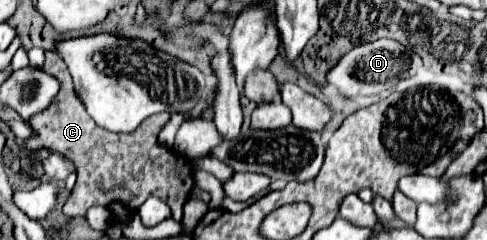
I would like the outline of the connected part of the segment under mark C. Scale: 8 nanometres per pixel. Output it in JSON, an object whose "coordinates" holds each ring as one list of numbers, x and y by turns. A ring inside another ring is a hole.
{"coordinates":[[57,51,45,53,43,69,55,75,61,81,61,91,55,97,55,103,43,115,35,115,29,125,35,129,37,137,25,141,27,149,49,149,65,153,77,167,77,183,63,205,63,213,67,217,85,217,85,211,93,205,109,205,111,201,125,203,131,211,137,211,149,195,155,195,169,203,175,213,175,221,181,221,183,205,193,189,193,171,191,163,183,157,161,157,163,147,157,145,157,135,161,127,167,123,169,113,157,113,147,117,133,133,109,133,99,127,93,117,85,111,83,101,79,99,71,73,63,63]]}

